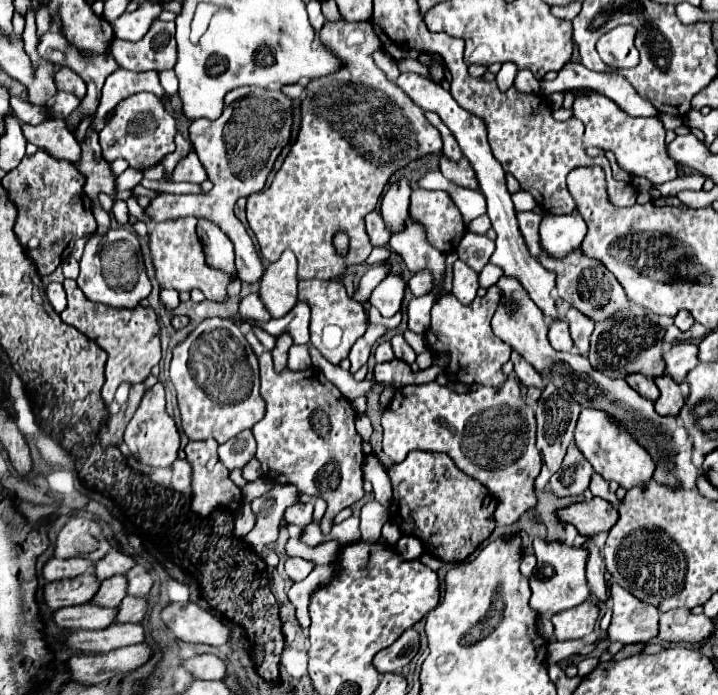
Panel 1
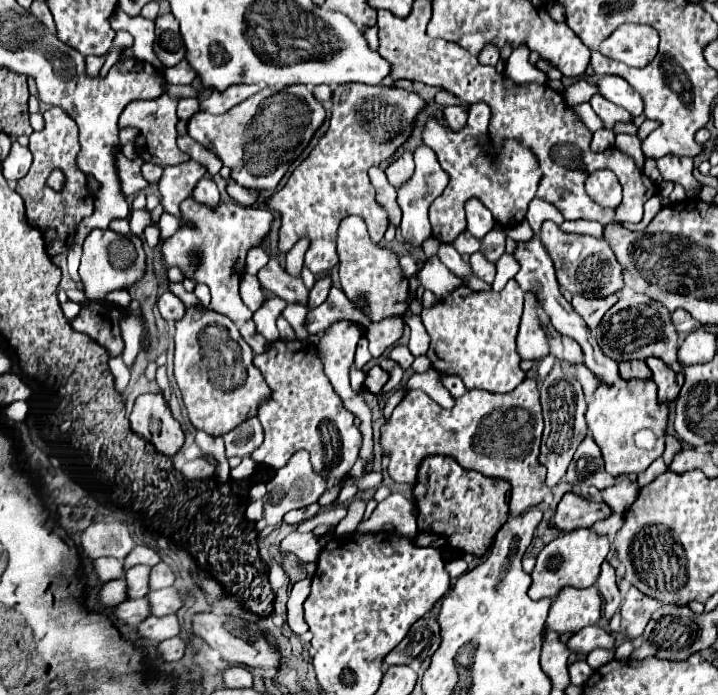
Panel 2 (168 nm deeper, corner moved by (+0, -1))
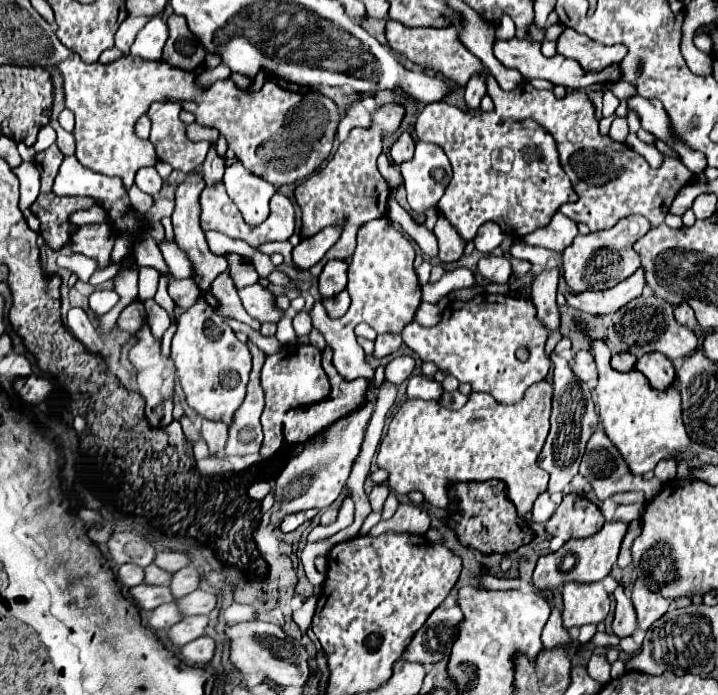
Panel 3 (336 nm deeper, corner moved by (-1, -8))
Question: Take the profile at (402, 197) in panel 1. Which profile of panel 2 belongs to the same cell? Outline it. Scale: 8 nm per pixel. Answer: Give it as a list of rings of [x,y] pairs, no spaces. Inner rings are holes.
[[[405,153],[403,157],[395,159],[395,161],[385,169],[385,175],[387,175],[387,179],[391,181],[391,185],[393,185],[395,189],[399,189],[405,181],[409,181],[409,177],[413,175],[413,169],[415,169],[415,165],[413,165],[413,155],[411,155],[411,153]]]

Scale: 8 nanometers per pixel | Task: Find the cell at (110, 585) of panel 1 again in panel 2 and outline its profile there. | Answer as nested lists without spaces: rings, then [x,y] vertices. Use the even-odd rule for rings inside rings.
[[[135,565],[125,571],[123,575],[127,583],[127,599],[137,599],[145,597],[149,591],[149,567],[145,565]]]

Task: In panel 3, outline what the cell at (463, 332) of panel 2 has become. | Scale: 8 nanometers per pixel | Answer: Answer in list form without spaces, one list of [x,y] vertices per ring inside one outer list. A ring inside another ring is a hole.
[[[480,294],[470,302],[450,302],[436,326],[424,328],[410,322],[402,330],[402,340],[422,362],[434,362],[460,382],[472,384],[474,392],[488,392],[502,404],[520,402],[526,388],[544,380],[550,370],[550,358],[544,352],[548,332],[538,324],[534,304],[506,294]],[[522,344],[530,348],[528,362],[516,358],[516,348]]]

